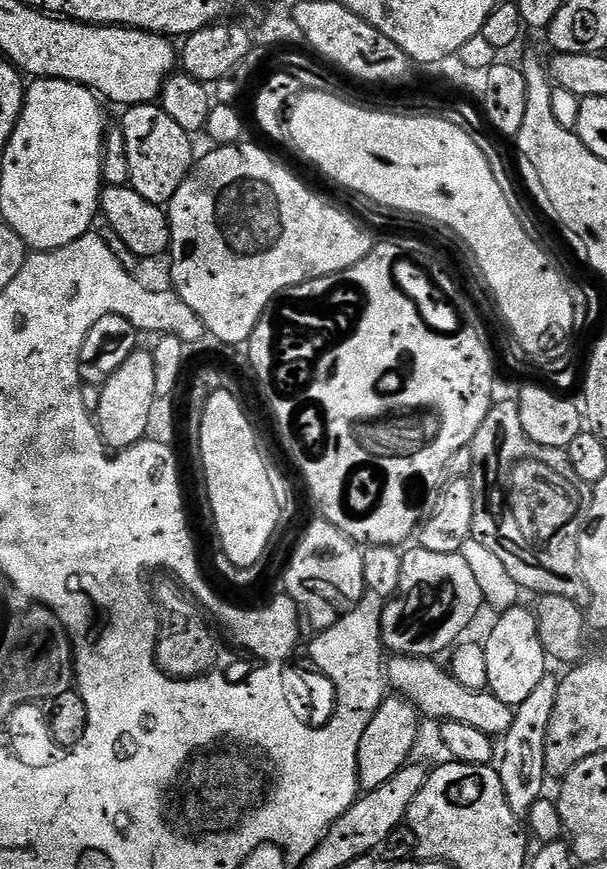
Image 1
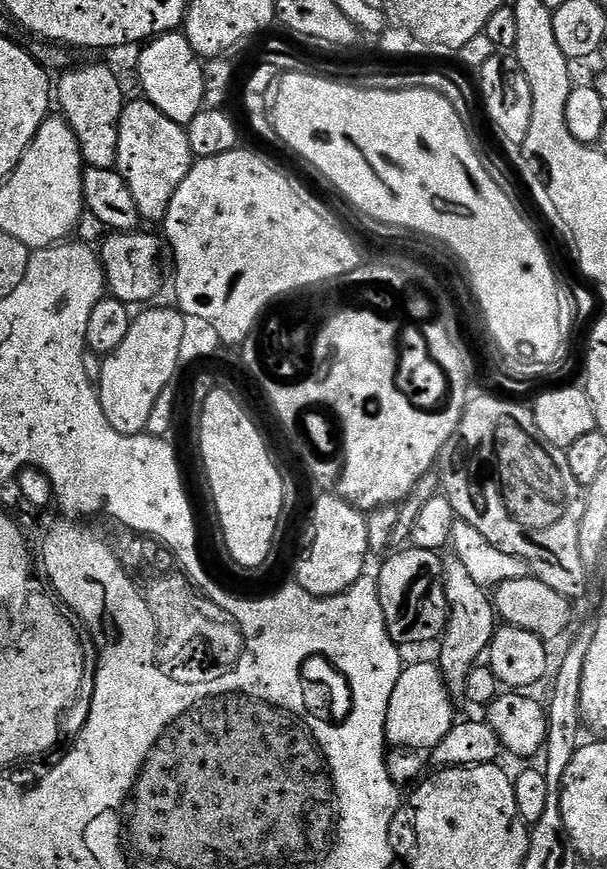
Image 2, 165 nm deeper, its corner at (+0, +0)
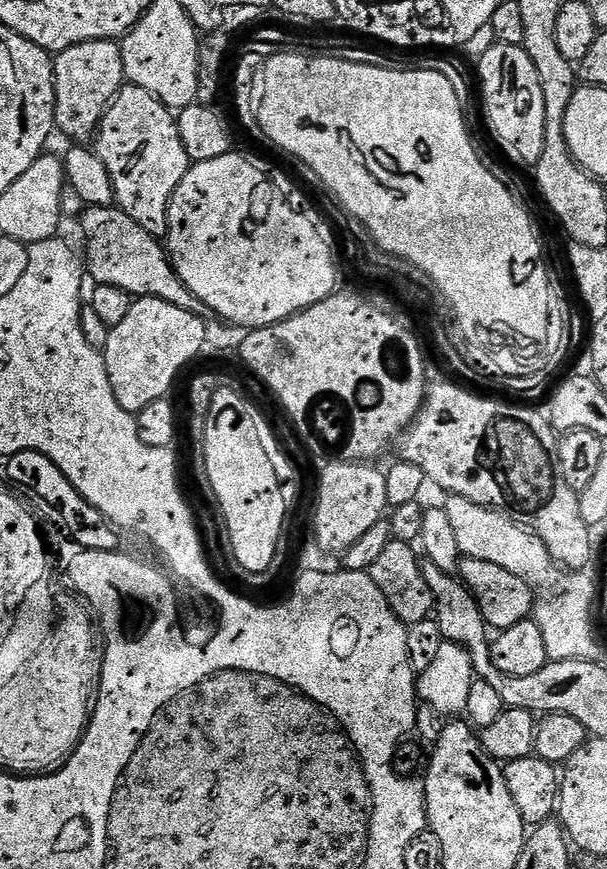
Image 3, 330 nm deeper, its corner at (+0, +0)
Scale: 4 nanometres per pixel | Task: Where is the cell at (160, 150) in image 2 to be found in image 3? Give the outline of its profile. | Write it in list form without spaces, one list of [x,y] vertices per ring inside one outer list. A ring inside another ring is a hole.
[[[125,83],[102,118],[100,130],[94,137],[94,151],[98,158],[102,158],[106,170],[110,170],[119,208],[146,229],[151,229],[159,220],[161,223],[161,213],[159,216],[152,212],[148,200],[167,206],[190,167],[186,146],[182,146],[178,134],[176,116],[170,109],[158,102],[154,94]],[[144,188],[148,188],[149,196]]]

